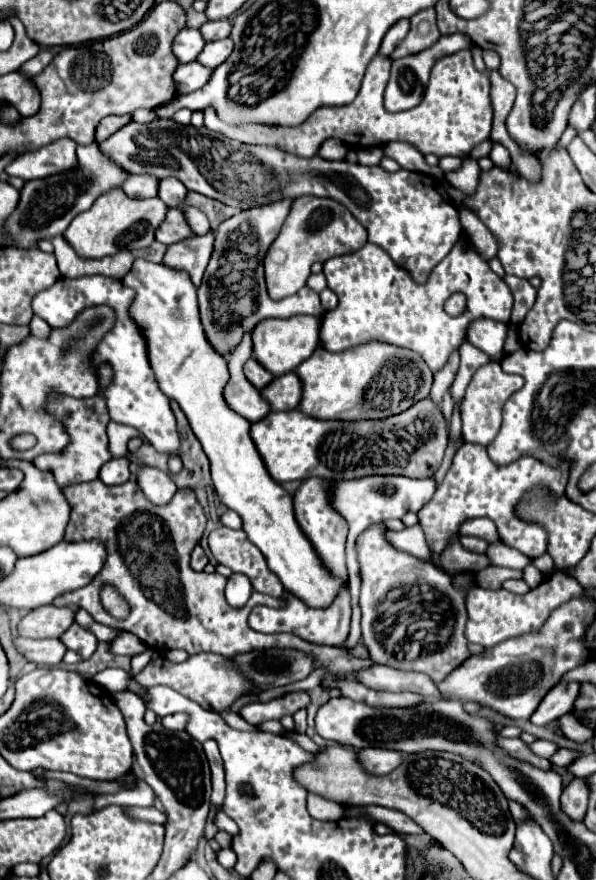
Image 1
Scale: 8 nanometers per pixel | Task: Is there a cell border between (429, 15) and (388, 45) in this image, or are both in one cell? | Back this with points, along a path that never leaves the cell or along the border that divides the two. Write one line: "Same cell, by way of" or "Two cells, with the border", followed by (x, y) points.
Two cells, with the border (389, 57), (396, 49), (396, 46), (408, 35), (410, 31), (409, 19)

